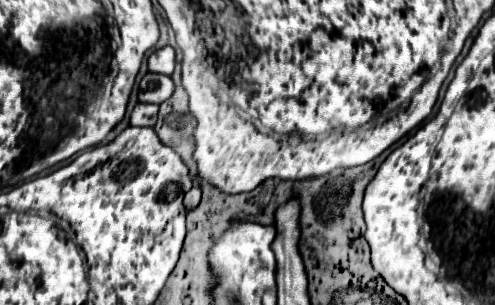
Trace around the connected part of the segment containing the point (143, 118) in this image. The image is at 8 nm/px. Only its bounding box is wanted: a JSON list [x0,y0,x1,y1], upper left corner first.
[130,102,158,126]

